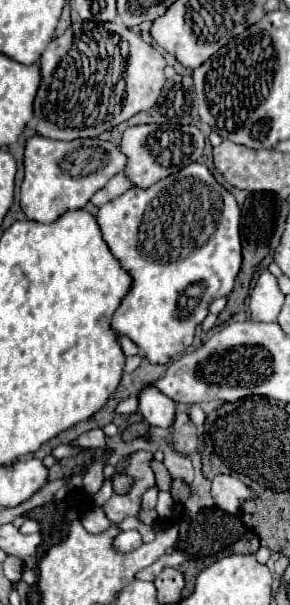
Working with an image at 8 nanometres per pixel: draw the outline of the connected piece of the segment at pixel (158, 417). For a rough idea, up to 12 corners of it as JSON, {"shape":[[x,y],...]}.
{"shape":[[153,385],[139,395],[149,425],[169,429],[175,403]]}

